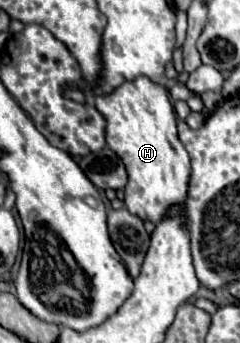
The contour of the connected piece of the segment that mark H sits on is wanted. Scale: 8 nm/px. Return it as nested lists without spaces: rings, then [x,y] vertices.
[[[141,75],[107,95],[93,95],[93,105],[107,119],[107,145],[123,159],[129,173],[125,207],[141,219],[159,223],[167,207],[185,203],[191,173],[189,155],[177,137],[177,117],[167,87]]]

